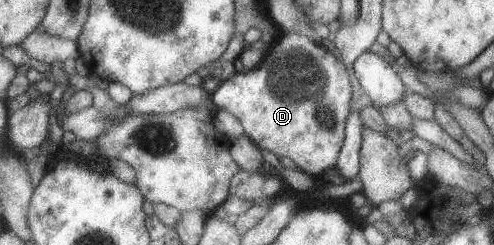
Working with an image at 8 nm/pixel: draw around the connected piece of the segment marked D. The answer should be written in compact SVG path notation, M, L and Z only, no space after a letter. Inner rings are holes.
M285 32L273 39L265 49L261 63L253 70L238 72L222 81L212 96L217 109L229 110L241 120L244 134L259 149L267 150L276 157L287 156L296 164L297 169L310 176L317 176L334 168L343 144L344 124L349 113L352 91L345 69L344 64L334 58L322 44L295 32Z

